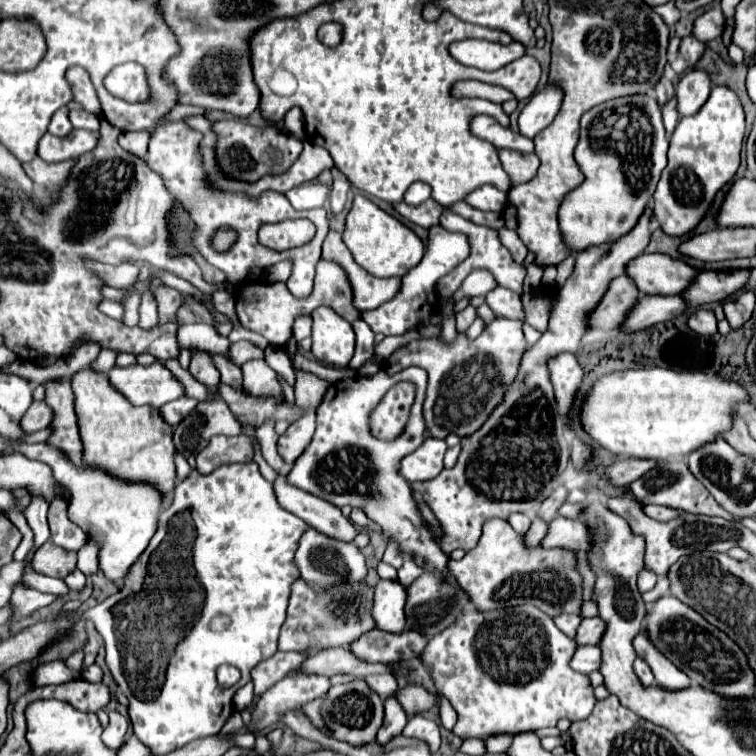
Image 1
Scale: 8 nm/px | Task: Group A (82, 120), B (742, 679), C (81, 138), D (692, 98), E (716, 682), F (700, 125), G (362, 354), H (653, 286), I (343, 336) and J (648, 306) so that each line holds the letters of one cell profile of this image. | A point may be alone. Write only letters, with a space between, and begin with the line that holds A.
A
B E
C
D
F
G
H
I
J

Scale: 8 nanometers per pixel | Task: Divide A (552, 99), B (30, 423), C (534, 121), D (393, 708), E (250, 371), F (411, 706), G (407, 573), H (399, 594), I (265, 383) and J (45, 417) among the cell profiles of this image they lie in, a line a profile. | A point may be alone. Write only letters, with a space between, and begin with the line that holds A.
A C
B J
D
E I
F
G
H

